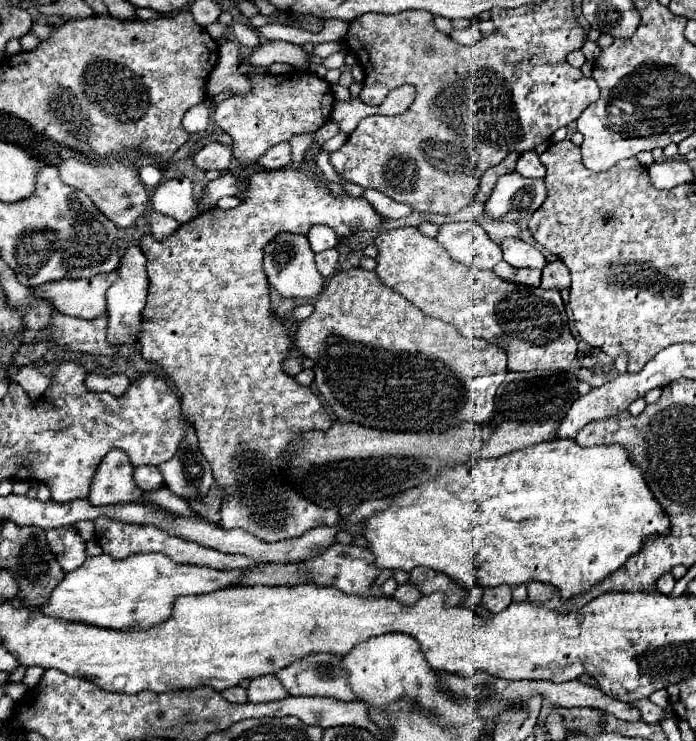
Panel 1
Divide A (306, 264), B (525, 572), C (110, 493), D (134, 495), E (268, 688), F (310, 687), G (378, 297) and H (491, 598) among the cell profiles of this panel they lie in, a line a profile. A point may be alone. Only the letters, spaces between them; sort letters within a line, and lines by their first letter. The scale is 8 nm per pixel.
A
B
C D
E
F
G
H

